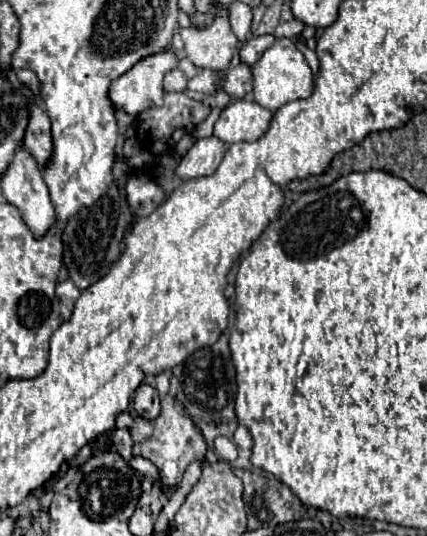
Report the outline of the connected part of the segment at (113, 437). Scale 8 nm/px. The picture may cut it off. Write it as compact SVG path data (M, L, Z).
M112 429L104 433L98 441L94 441L90 449L92 449L92 455L100 455L102 451L112 449L118 455L122 455L122 459L128 463L132 459L132 445L134 445L134 439L130 435L130 429Z

